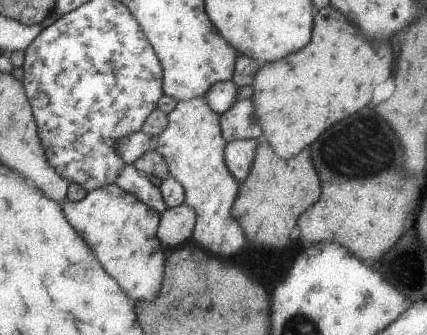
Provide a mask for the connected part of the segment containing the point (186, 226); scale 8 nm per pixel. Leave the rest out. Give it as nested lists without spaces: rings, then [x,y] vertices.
[[[185,203],[163,212],[157,237],[165,251],[191,241],[195,224],[196,211]]]

